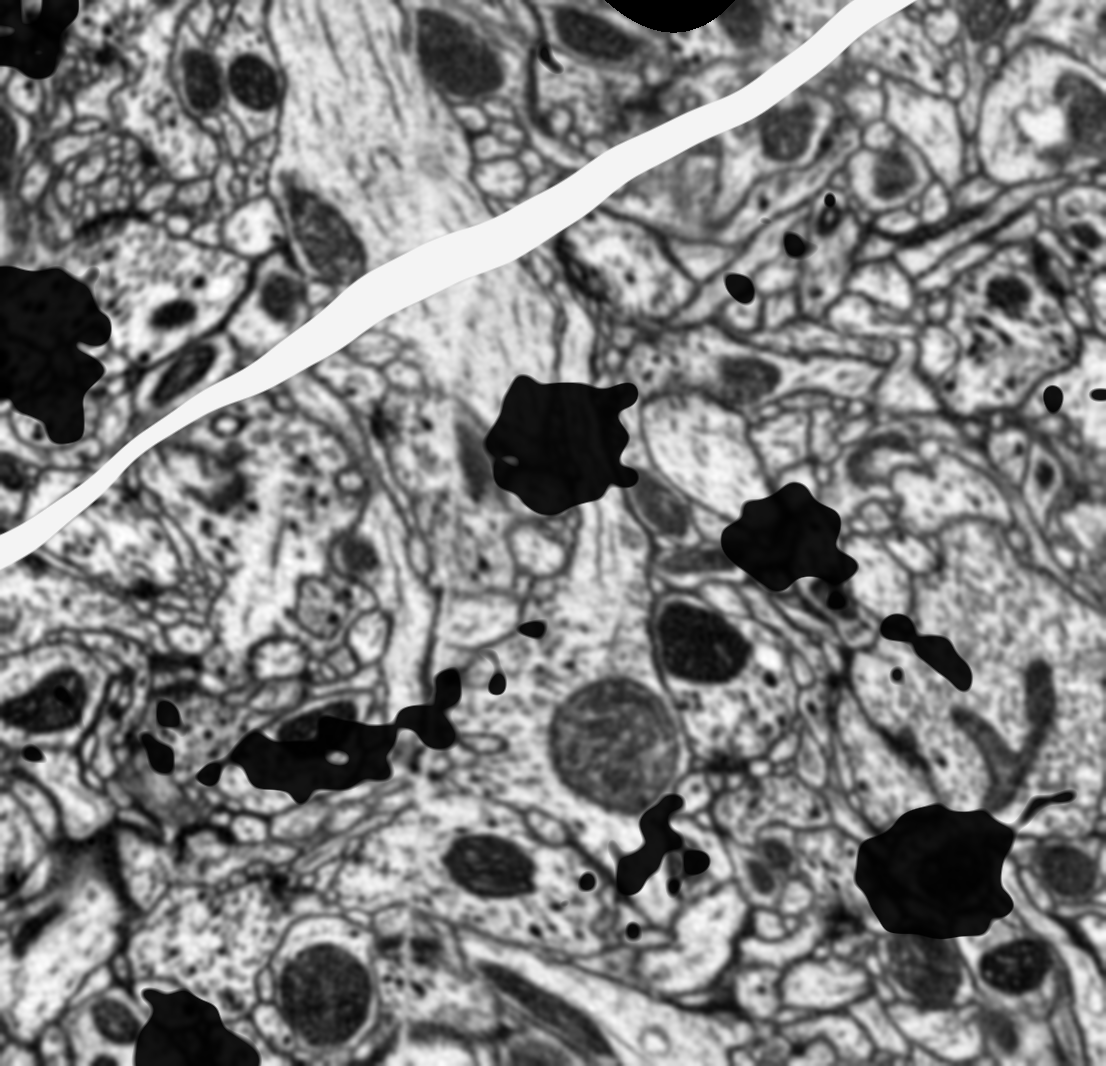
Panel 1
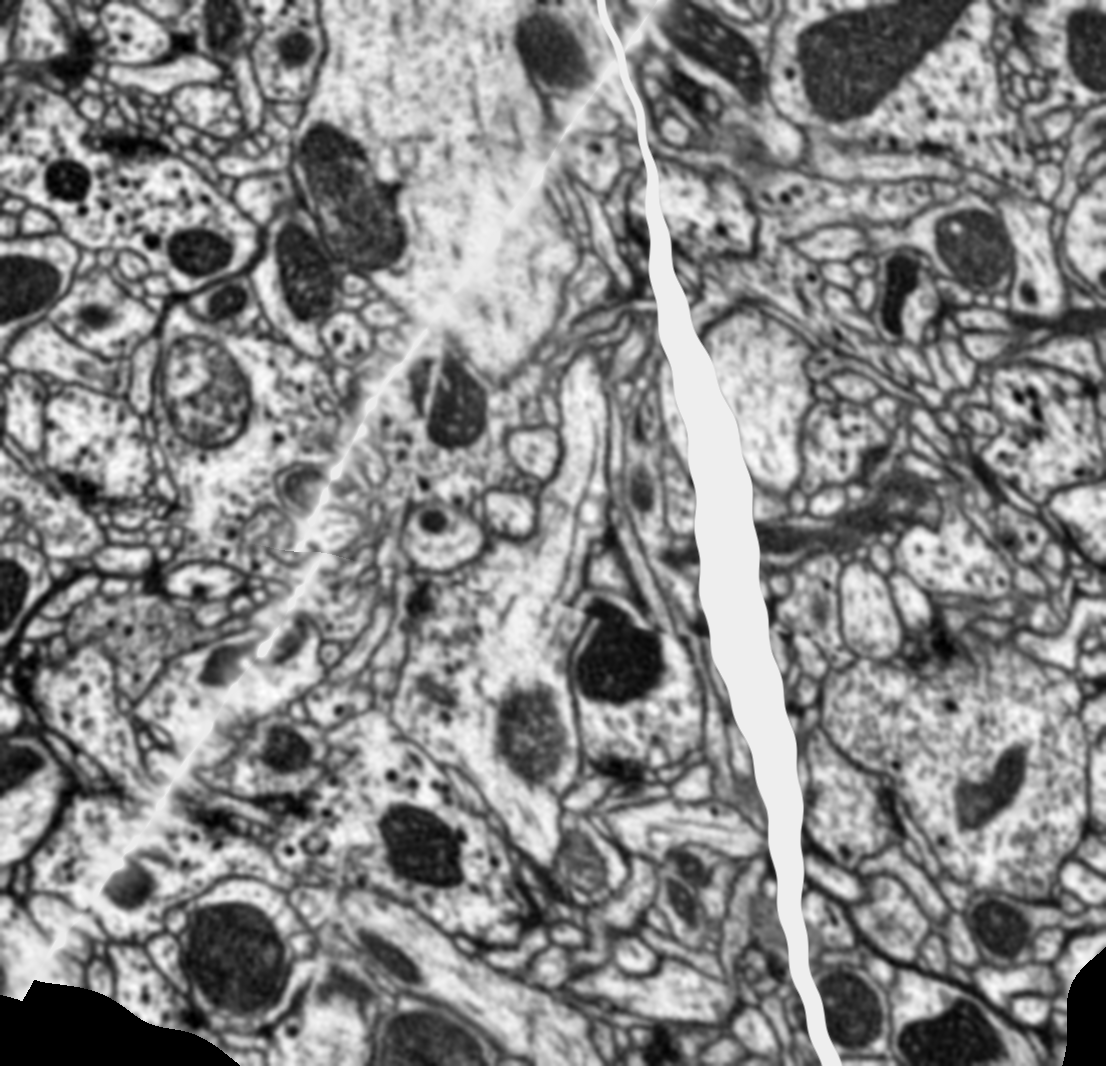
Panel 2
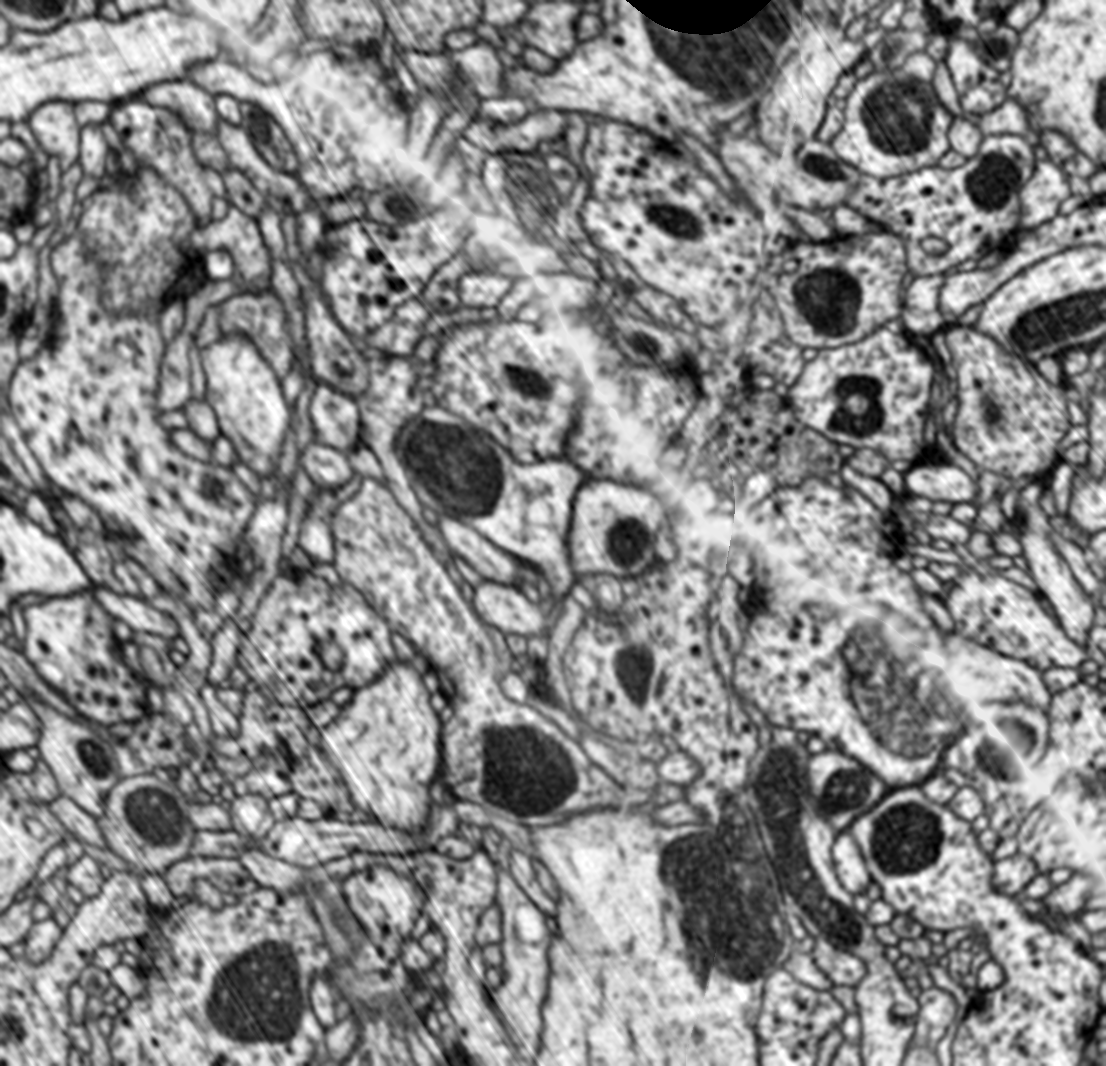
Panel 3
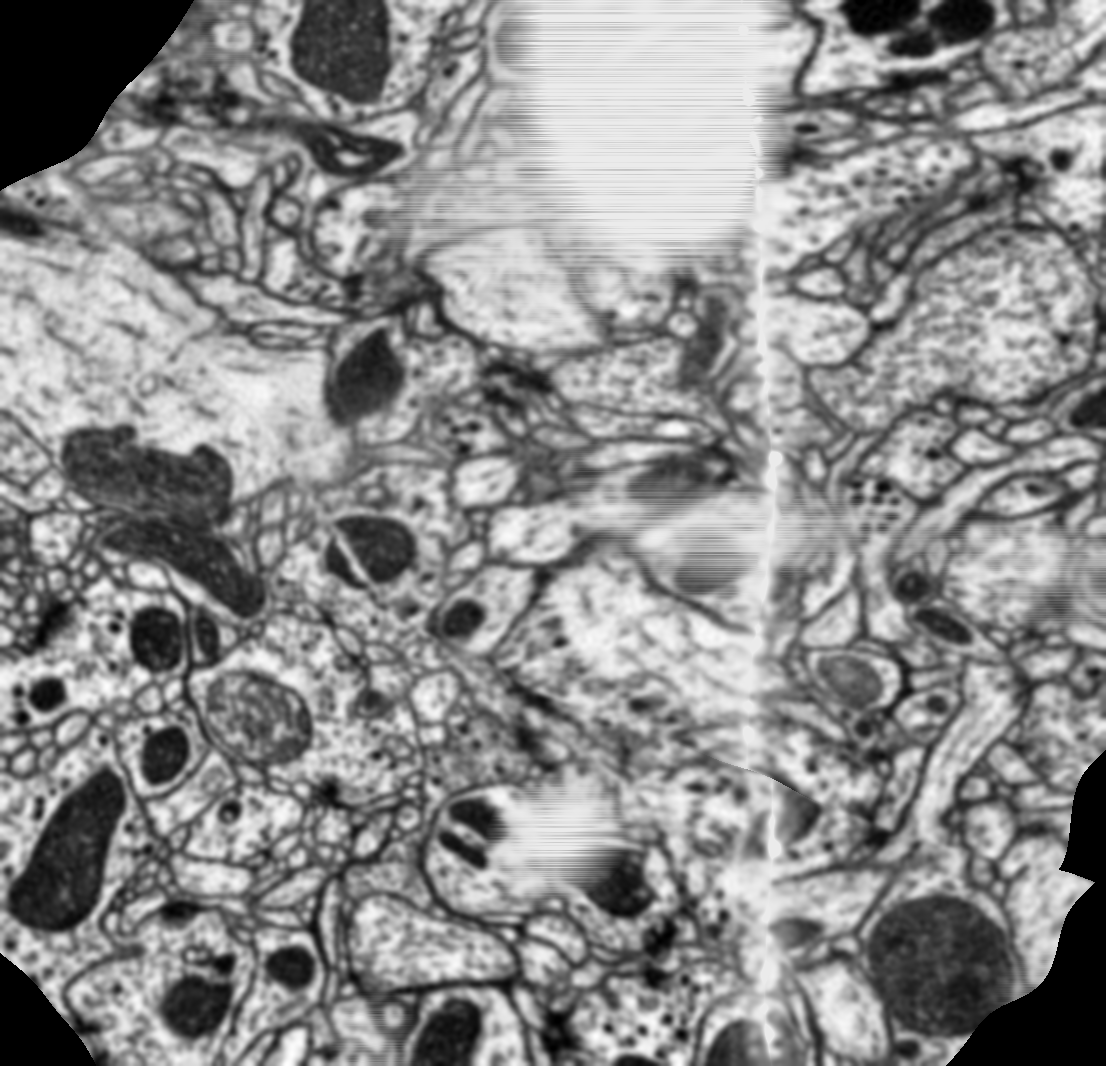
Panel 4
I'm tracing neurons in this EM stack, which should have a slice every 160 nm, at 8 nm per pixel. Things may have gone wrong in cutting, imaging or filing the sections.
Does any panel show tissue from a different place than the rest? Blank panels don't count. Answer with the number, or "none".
none

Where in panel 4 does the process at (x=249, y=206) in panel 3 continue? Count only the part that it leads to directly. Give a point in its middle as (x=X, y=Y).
(x=1023, y=433)

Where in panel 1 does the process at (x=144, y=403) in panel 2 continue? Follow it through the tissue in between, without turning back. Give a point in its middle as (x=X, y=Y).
(x=114, y=419)

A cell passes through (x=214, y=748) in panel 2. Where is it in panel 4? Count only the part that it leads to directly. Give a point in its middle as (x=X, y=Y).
(x=561, y=932)

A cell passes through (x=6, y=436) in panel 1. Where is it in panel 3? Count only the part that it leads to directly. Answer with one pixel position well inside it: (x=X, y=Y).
(x=980, y=673)

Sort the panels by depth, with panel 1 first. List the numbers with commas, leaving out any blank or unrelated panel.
1, 2, 4, 3

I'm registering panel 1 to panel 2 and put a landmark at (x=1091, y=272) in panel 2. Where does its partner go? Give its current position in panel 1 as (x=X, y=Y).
(x=1012, y=154)

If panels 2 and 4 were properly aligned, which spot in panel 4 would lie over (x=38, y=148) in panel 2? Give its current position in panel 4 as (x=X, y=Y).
(x=8, y=696)

